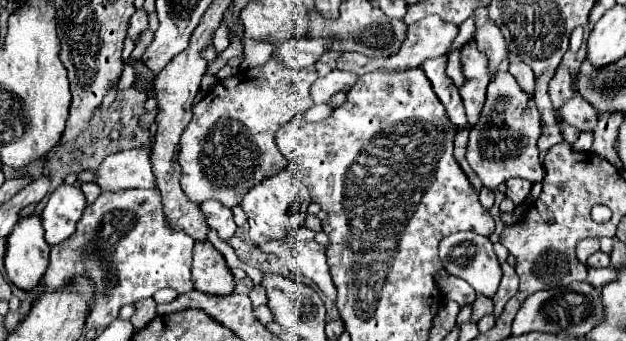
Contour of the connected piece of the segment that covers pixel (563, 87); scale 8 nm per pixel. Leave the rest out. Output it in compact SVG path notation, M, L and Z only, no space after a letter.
M561 64L561 66L557 68L557 72L555 72L555 76L553 76L551 84L549 84L549 92L551 92L553 106L555 106L557 110L565 104L565 100L567 100L571 94L575 94L575 90L573 90L573 78L571 78L571 72L569 72L569 68L567 68L565 64Z

